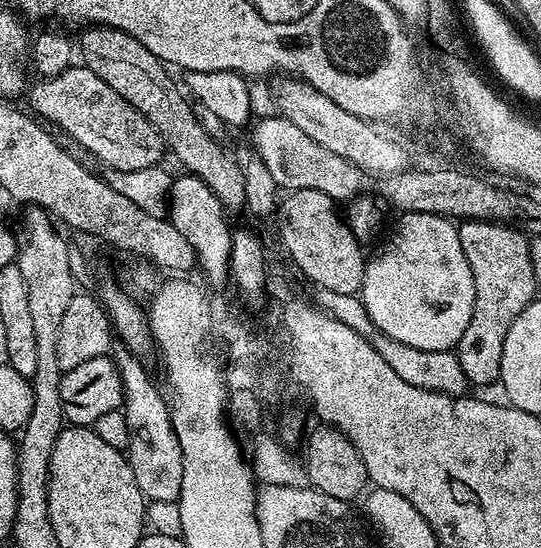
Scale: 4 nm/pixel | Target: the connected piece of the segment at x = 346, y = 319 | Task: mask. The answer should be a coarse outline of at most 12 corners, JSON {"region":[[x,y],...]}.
{"region":[[317,285],[316,308],[369,340],[413,387],[462,396],[454,352],[423,351],[379,332],[358,294]]}

